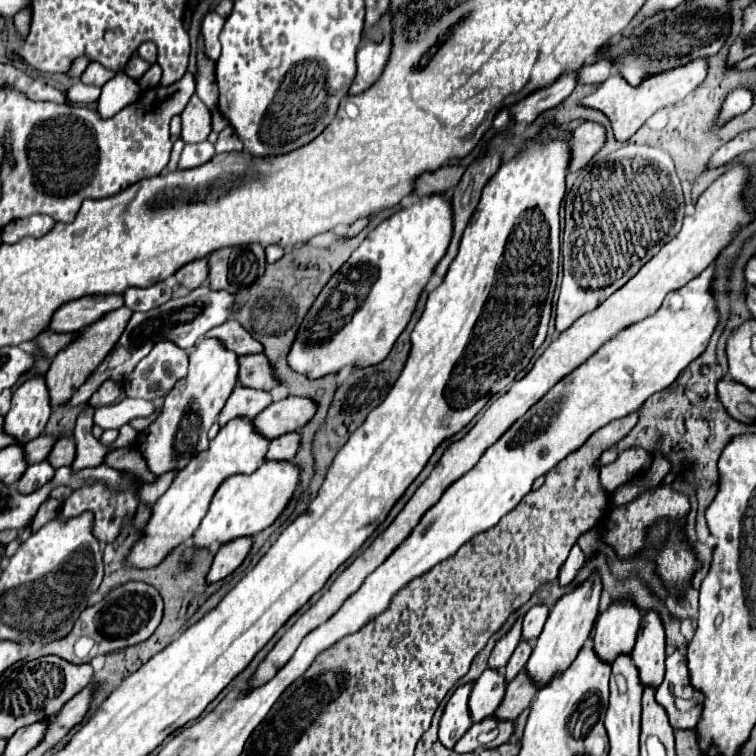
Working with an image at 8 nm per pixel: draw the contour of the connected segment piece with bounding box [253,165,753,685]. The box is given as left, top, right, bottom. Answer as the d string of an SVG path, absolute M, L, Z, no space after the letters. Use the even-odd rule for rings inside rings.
M747 165L731 167L717 181L713 181L709 185L709 189L699 197L699 201L695 205L695 213L691 217L685 217L681 231L667 245L663 245L661 251L651 261L647 261L639 269L639 273L635 277L631 277L629 283L625 283L621 287L621 291L615 291L599 307L595 307L593 311L581 315L569 329L565 329L563 333L559 333L559 337L535 361L533 369L523 379L515 381L505 395L501 395L499 399L495 399L485 409L485 413L481 415L481 419L473 425L473 429L469 429L469 433L465 437L461 437L459 441L449 443L449 447L445 449L443 457L439 459L439 463L435 465L435 469L431 471L431 475L421 483L421 487L407 501L407 505L395 517L395 521L383 533L379 533L375 537L375 541L333 581L333 585L329 587L329 591L309 611L305 611L297 619L297 623L277 641L277 645L273 647L273 651L257 667L257 671L253 675L253 685L259 685L259 683L269 681L277 673L277 667L283 667L287 663L287 659L291 659L291 655L299 647L301 639L311 629L315 629L317 625L325 623L339 609L339 605L351 593L355 593L361 587L361 583L365 581L365 577L369 573L373 573L393 553L395 547L399 547L403 543L403 539L407 537L407 533L413 531L413 527L423 517L423 513L441 499L443 491L453 481L457 481L461 475L465 475L469 469L473 469L475 463L485 453L485 449L491 447L521 415L525 415L533 407L533 403L537 403L545 393L549 393L565 375L569 375L573 369L577 369L579 365L583 365L591 355L595 355L599 351L599 347L603 347L607 341L611 341L617 333L621 333L629 325L635 325L635 323L643 321L645 317L653 315L659 309L663 297L669 291L675 291L675 289L687 285L693 277L697 277L703 269L707 269L713 263L713 259L719 255L719 251L731 241L733 233L741 225L745 225L747 221L751 221L751 217L753 217L751 215L751 207L743 201L745 181L747 181Z

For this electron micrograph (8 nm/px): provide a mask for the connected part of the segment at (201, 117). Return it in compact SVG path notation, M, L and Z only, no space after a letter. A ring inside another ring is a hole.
M193 95L189 99L185 111L181 113L181 119L183 119L181 139L185 143L205 141L207 135L211 133L211 111L197 95Z

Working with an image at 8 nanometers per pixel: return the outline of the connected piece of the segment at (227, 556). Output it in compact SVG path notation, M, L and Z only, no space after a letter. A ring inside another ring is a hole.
M239 537L239 539L229 541L227 545L221 545L221 549L217 551L217 555L213 559L207 581L213 583L213 581L219 581L219 579L227 577L229 573L233 573L243 563L243 559L249 555L251 545L253 545L253 539L249 539L249 537Z

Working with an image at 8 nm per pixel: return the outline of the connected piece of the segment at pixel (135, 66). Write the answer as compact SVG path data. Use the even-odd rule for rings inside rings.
M131 57L129 63L125 65L125 73L131 77L131 79L141 79L143 73L151 67L151 63L143 61L141 57Z

